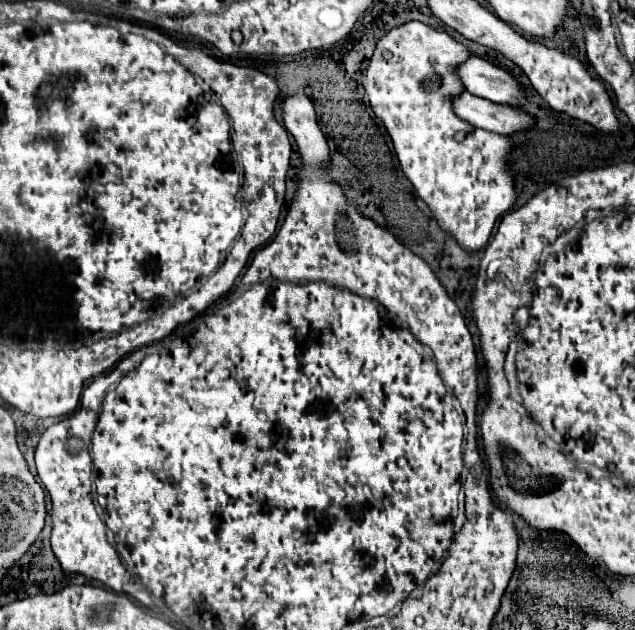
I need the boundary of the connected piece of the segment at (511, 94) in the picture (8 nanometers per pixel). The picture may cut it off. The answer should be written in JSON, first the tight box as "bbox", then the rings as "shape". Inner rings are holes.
{"bbox":[458,57,526,105],"shape":[[[470,57],[458,67],[458,75],[464,87],[482,99],[502,105],[526,103],[524,87],[504,69],[488,63],[480,57]]]}

